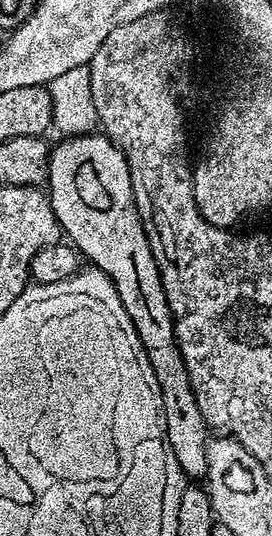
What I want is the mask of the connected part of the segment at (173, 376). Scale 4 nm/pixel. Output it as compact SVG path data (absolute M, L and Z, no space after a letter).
M97 135L71 136L62 139L62 144L52 149L47 195L64 235L86 257L91 256L92 263L113 280L155 370L163 394L167 434L179 466L186 477L201 476L209 468L211 429L201 409L201 397L189 377L181 345L177 342L177 326L161 281L158 253L151 243L146 221L144 224L137 213L137 200L133 197L135 172L120 144L108 135Z

